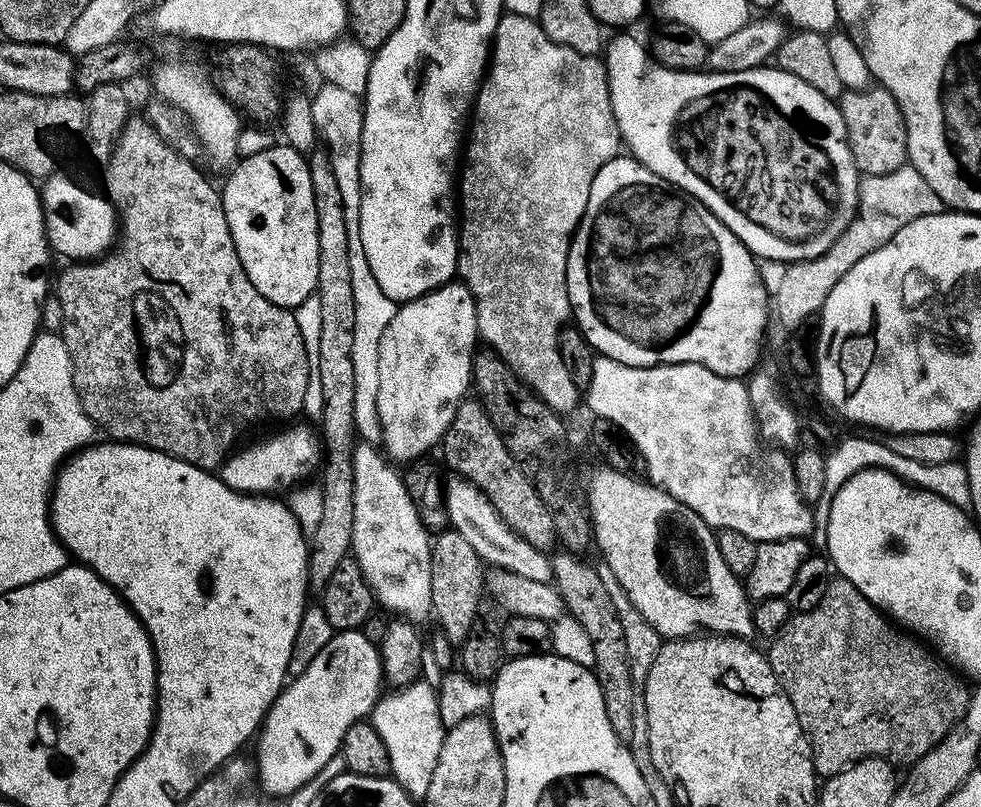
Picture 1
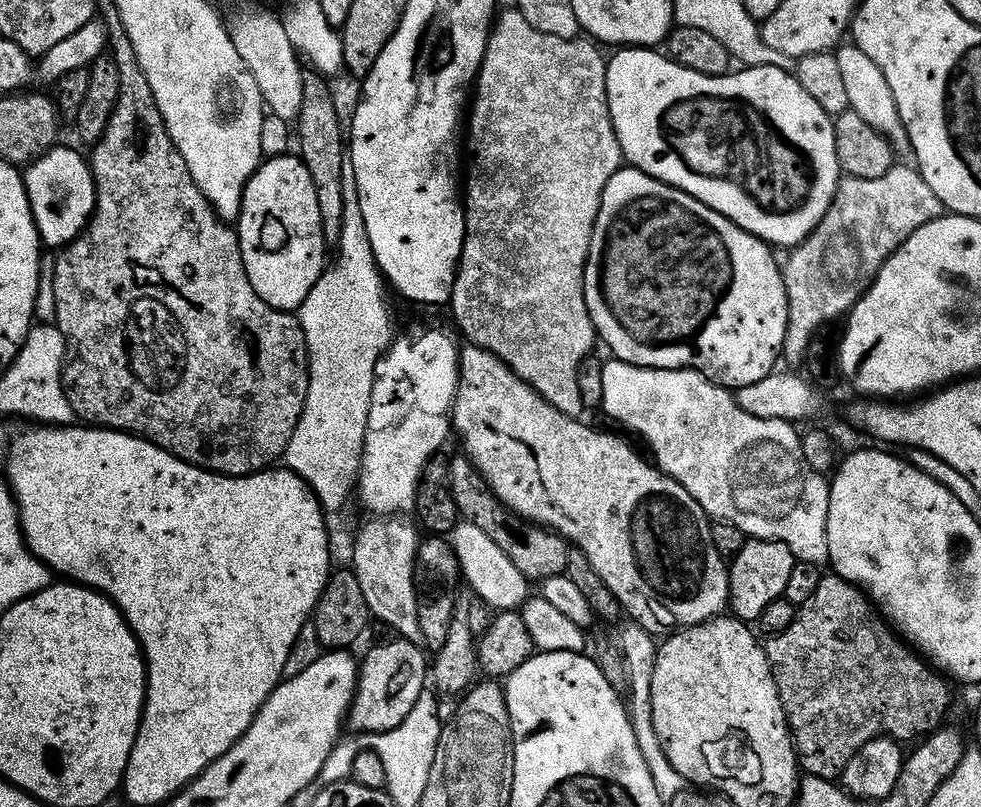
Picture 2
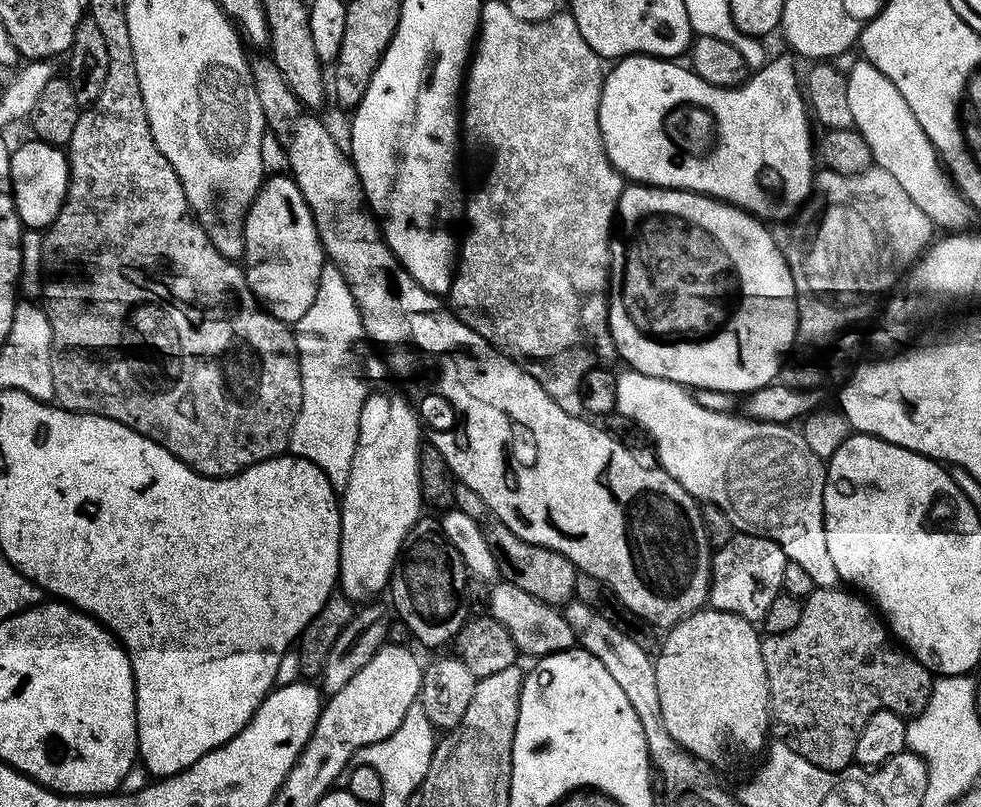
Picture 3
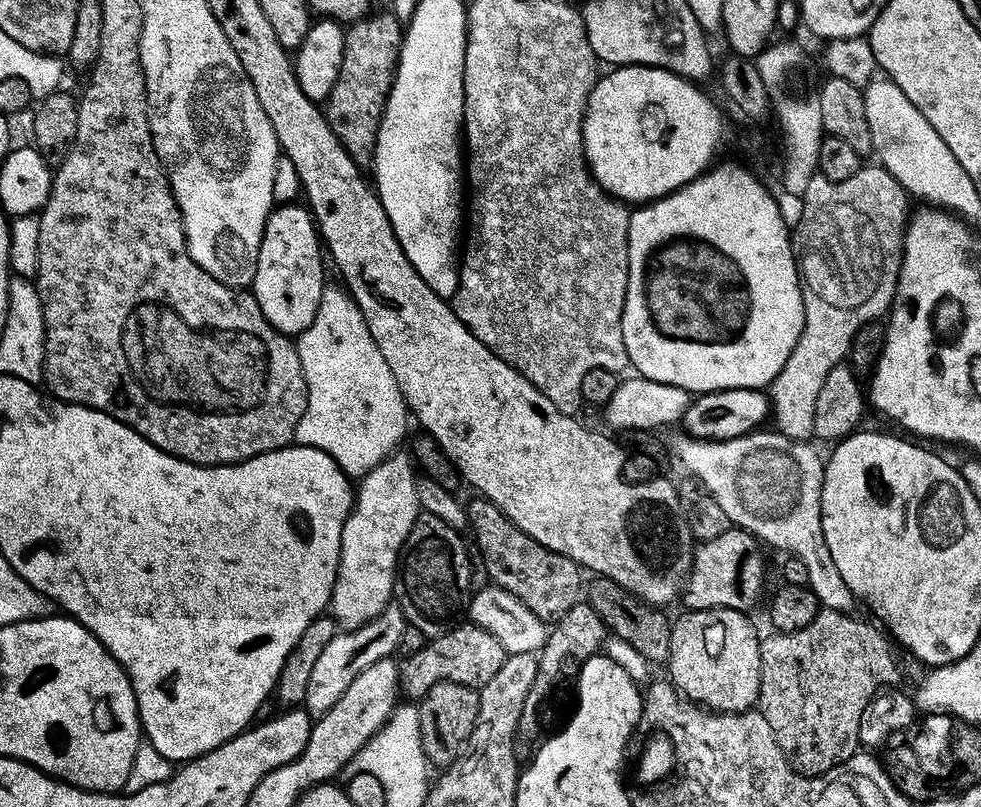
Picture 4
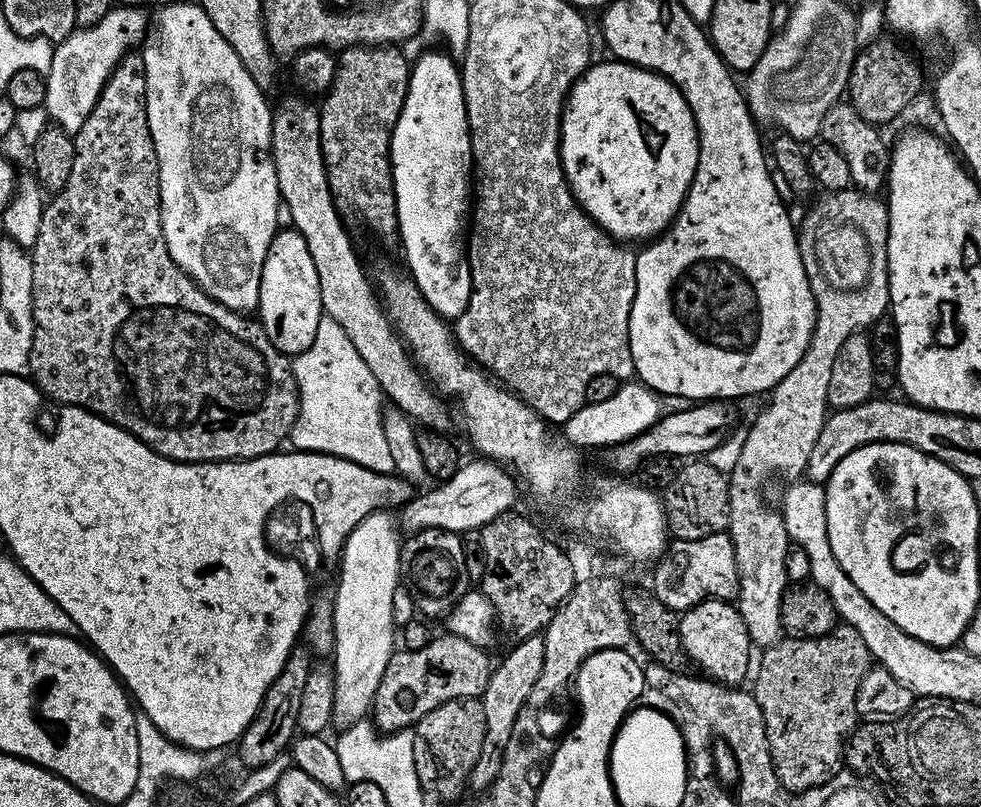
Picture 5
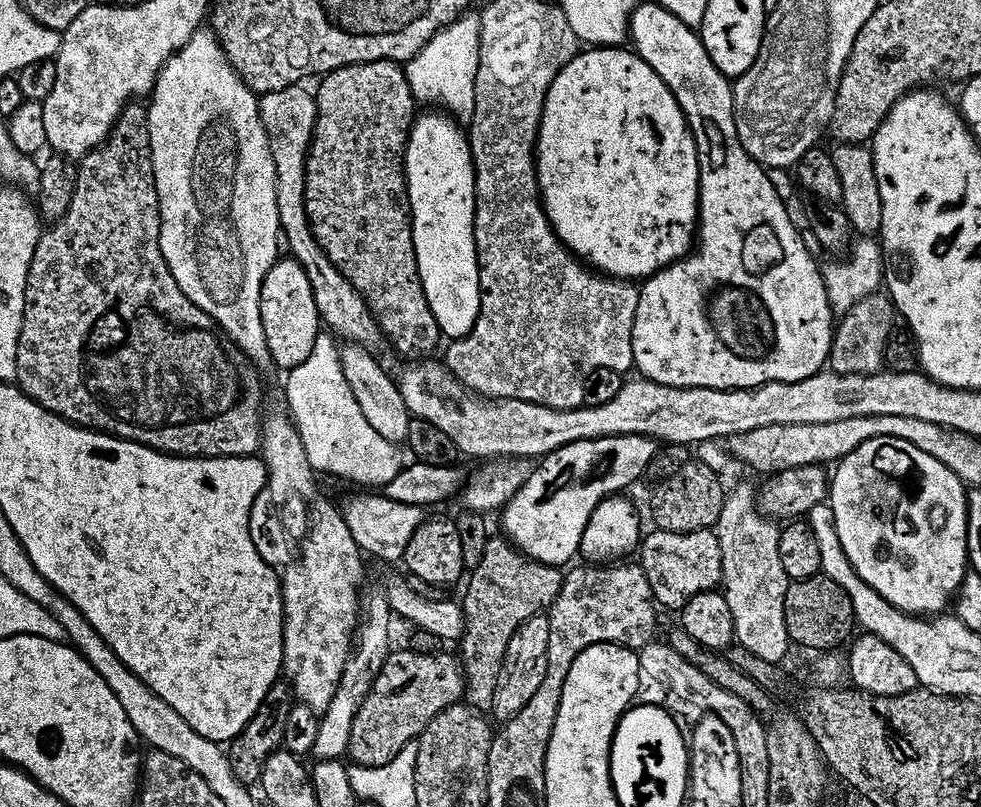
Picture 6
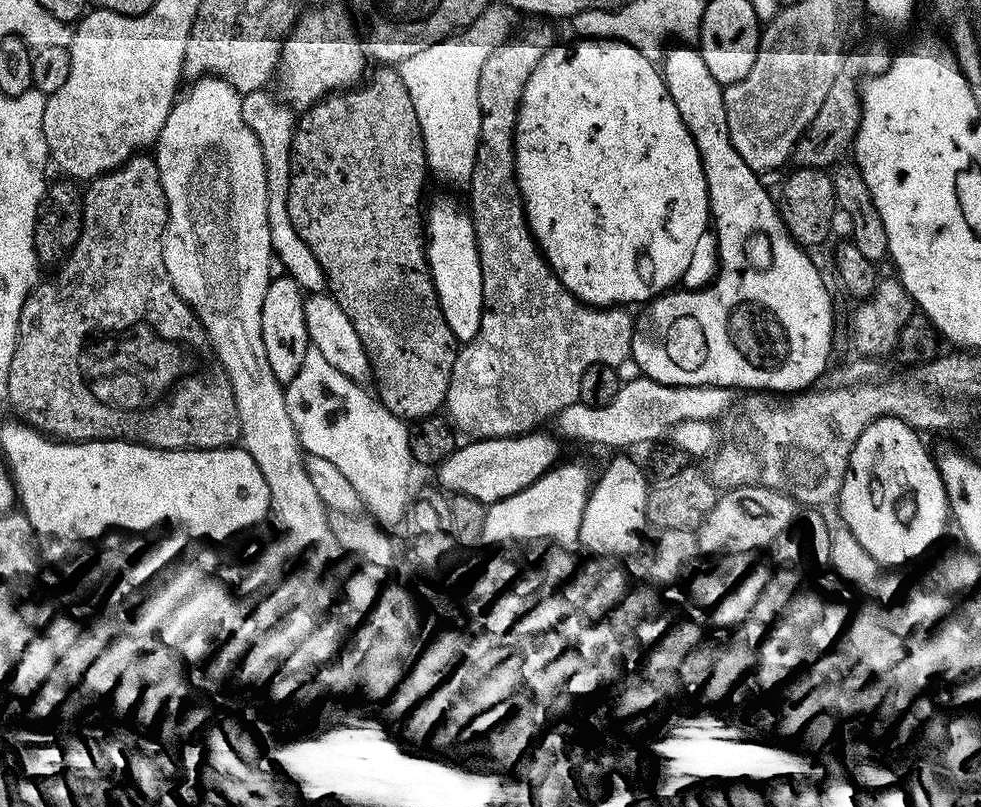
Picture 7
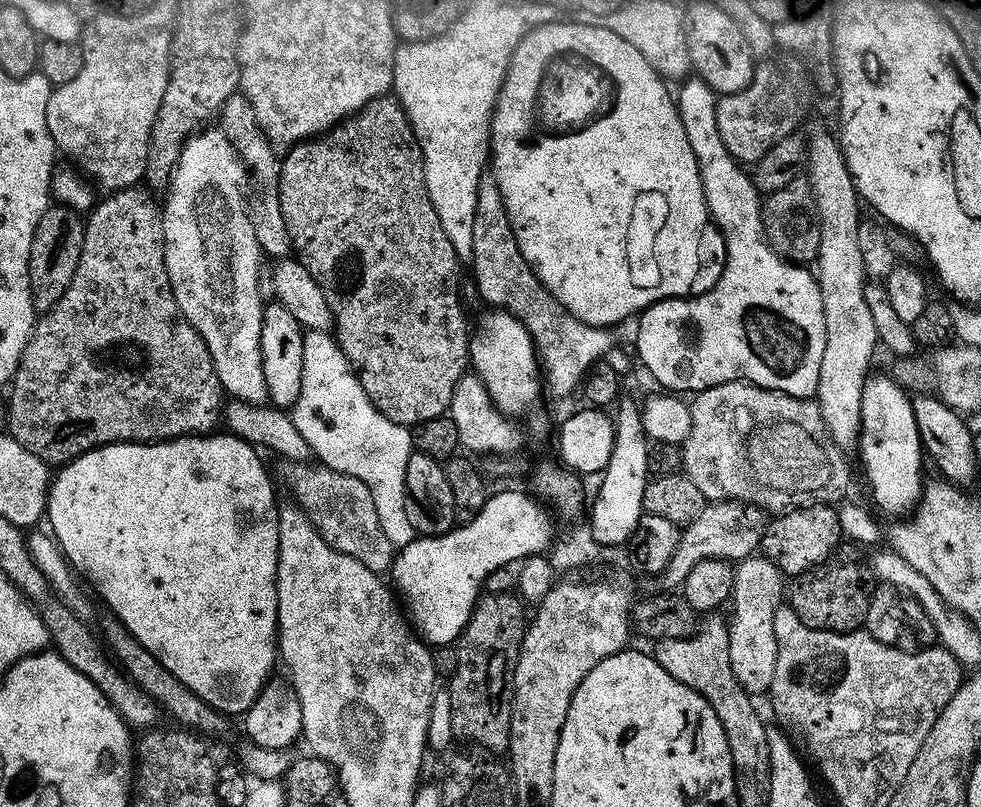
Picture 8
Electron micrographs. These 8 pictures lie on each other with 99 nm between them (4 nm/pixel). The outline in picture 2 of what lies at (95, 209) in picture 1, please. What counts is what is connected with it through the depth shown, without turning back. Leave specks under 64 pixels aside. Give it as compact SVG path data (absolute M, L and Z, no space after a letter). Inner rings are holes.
M53 146L37 156L23 169L24 189L30 202L32 217L41 245L59 250L76 239L92 217L96 205L96 183L89 161L72 148Z

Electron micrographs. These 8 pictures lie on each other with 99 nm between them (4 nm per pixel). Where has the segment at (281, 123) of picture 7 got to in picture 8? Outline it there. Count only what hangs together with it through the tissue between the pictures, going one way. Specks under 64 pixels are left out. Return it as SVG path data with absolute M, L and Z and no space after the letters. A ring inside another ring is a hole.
M243 94L226 98L223 108L220 109L218 124L248 170L250 181L248 213L254 226L254 234L260 243L261 253L267 257L270 255L271 258L287 257L292 252L292 239L286 230L286 218L282 218L282 206L278 198L282 160L276 145L269 142L262 126L258 126L258 114L254 114L254 106L250 106L250 102Z

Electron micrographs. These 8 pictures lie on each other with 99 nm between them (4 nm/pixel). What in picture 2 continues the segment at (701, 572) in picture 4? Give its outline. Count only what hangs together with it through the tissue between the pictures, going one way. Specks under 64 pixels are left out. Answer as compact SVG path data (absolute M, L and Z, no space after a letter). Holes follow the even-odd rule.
M745 539L742 550L730 558L728 564L728 608L737 620L755 622L770 606L770 602L781 599L790 579L790 570L796 565L796 555L781 540Z

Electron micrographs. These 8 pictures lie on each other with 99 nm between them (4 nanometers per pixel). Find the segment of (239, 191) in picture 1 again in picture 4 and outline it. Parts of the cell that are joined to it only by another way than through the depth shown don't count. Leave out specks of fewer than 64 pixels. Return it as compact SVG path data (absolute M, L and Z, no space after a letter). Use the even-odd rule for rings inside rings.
M295 202L273 207L264 227L262 246L258 250L258 270L250 289L266 322L270 322L270 326L274 326L281 336L289 338L299 336L307 330L310 322L314 322L314 314L318 314L326 287L326 256L322 251L318 227L311 211L299 206Z

